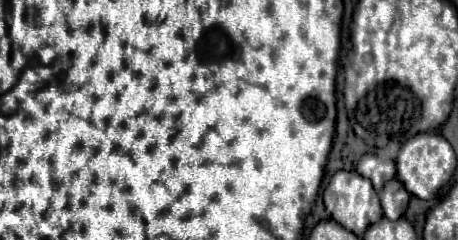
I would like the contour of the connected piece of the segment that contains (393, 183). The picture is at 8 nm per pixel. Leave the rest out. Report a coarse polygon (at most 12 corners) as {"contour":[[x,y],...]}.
{"contour":[[396,178],[380,192],[384,216],[398,220],[410,194]]}

